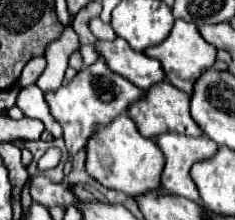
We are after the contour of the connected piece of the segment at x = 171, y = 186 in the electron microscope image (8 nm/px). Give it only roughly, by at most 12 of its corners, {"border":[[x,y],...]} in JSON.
{"border":[[165,134],[161,184],[169,194],[201,202],[189,174],[219,146],[205,138]]}

